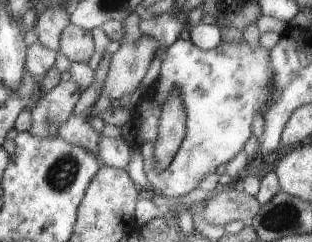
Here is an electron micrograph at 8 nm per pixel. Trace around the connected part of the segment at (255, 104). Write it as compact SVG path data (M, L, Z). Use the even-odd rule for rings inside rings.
M176 39L165 49L158 78L130 109L136 137L141 143L138 151L142 155L148 188L161 196L179 198L195 188L206 173L214 173L220 164L234 158L252 135L252 119L266 112L270 92L270 50L260 44L251 47L245 40L238 44L221 40L214 48L202 50L190 40ZM170 90L176 90L182 96L186 112L184 138L170 164L156 174L154 141L162 104Z

